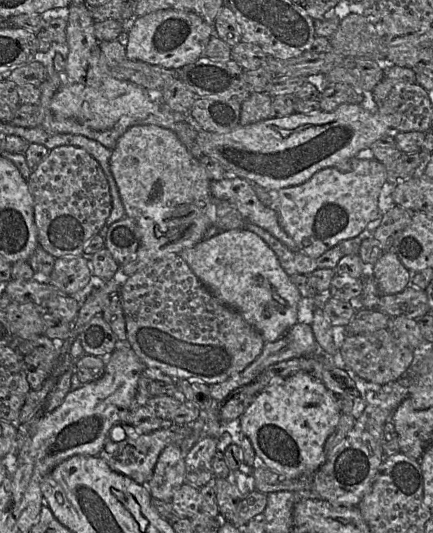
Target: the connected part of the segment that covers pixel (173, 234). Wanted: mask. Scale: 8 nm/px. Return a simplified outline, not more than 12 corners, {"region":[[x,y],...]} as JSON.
{"region":[[129,127],[110,170],[140,242],[123,283],[204,239],[211,179],[176,134]]}

